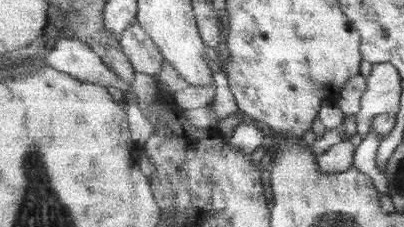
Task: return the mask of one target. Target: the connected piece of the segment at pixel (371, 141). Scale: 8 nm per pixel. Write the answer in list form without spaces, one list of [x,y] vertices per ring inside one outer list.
[[[372,129],[363,139],[357,140],[357,151],[353,166],[368,173],[374,180],[378,192],[384,192],[386,187],[386,177],[376,167],[376,160],[379,148],[382,144],[382,137],[378,131]]]

